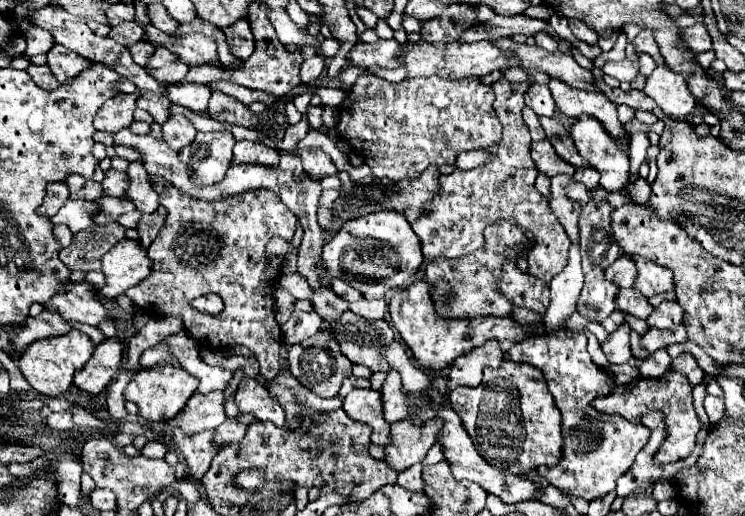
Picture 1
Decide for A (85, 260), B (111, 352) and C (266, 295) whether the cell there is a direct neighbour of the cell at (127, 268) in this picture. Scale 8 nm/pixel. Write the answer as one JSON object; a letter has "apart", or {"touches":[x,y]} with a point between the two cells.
{"A":{"touches":[107,252]},"B":"apart","C":{"touches":[146,276]}}

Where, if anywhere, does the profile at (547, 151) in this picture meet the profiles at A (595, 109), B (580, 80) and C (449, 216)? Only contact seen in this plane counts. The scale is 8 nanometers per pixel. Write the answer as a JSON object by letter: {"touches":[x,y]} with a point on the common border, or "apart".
{"A":"apart","B":"apart","C":{"touches":[533,157]}}

